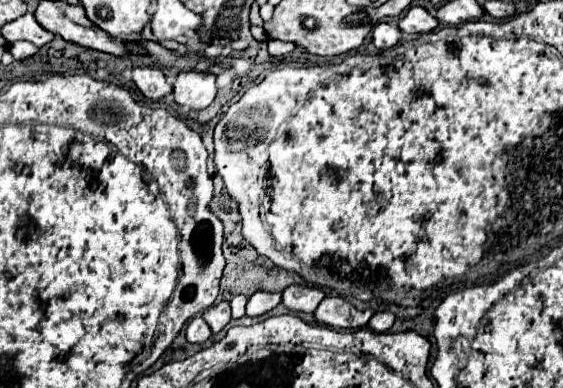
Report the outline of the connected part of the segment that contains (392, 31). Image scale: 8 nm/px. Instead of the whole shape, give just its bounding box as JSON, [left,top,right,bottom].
[372,23,402,49]

